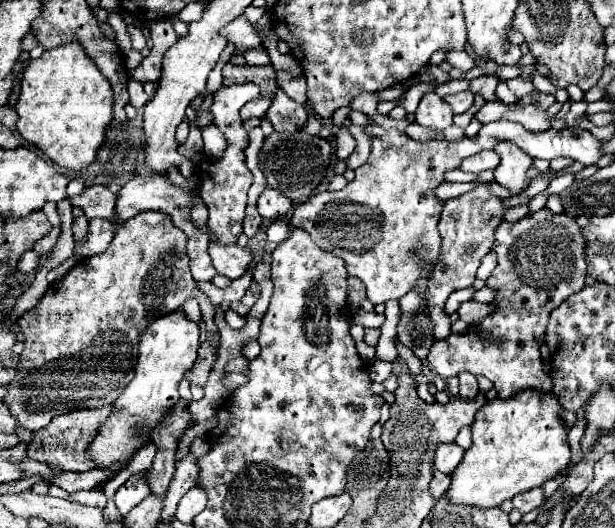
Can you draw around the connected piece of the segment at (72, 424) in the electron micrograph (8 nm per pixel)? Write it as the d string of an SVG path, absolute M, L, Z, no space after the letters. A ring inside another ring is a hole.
M111 404L97 408L97 410L83 408L83 410L71 410L67 414L61 414L57 418L53 418L43 430L33 432L33 440L27 444L27 456L33 460L39 460L39 462L55 464L55 466L71 470L71 472L91 470L91 468L95 468L95 462L91 462L91 458L87 456L89 442L95 438L95 434L99 432L99 426L103 426L103 422L107 422L107 418L111 414L115 414L115 408Z

